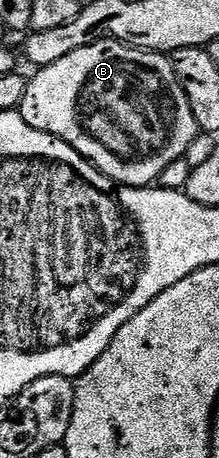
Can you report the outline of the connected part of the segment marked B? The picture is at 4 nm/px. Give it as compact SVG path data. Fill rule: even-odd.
M106 40L91 44L87 48L79 48L75 52L71 52L71 56L63 56L63 60L55 60L55 64L40 67L34 74L37 75L34 78L30 77L25 83L25 95L19 107L21 118L27 124L31 124L31 128L35 128L39 132L47 132L51 136L63 140L71 148L75 148L75 152L79 152L79 156L87 159L99 173L106 174L118 186L152 187L160 179L163 168L167 168L167 164L175 164L175 160L185 157L191 140L195 140L195 136L199 132L195 112L191 112L191 104L187 100L187 92L183 92L183 88L175 76L173 63L164 53L136 50L134 46L128 46L125 42Z

